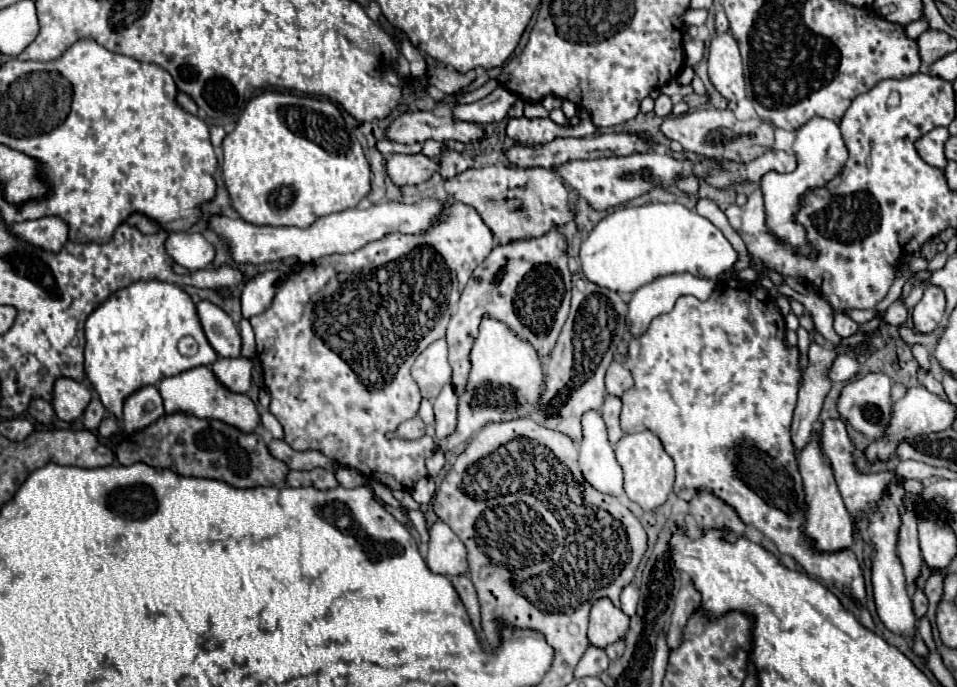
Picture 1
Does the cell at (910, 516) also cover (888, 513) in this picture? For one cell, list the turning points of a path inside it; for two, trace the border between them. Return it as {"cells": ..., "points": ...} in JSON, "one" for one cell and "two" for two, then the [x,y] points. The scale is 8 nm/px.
{"cells":"two","points":[[909,506],[901,514],[901,525],[897,532],[896,553],[903,565],[903,572],[910,591]]}

